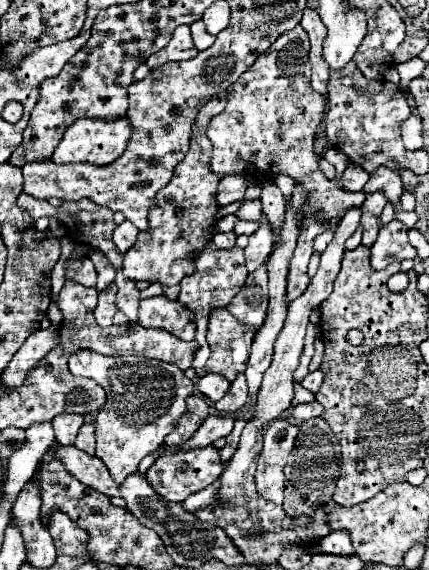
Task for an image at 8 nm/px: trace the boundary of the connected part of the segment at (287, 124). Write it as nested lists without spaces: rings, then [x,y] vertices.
[[[297,26],[281,34],[227,90],[225,110],[217,114],[207,128],[207,138],[213,144],[211,170],[219,178],[241,174],[251,180],[273,180],[273,176],[285,174],[305,188],[305,214],[317,214],[317,218],[327,224],[327,230],[335,232],[345,210],[361,208],[365,194],[343,190],[319,170],[319,156],[313,150],[313,140],[323,122],[327,102],[323,94],[311,88],[309,76],[309,38],[305,30]]]

